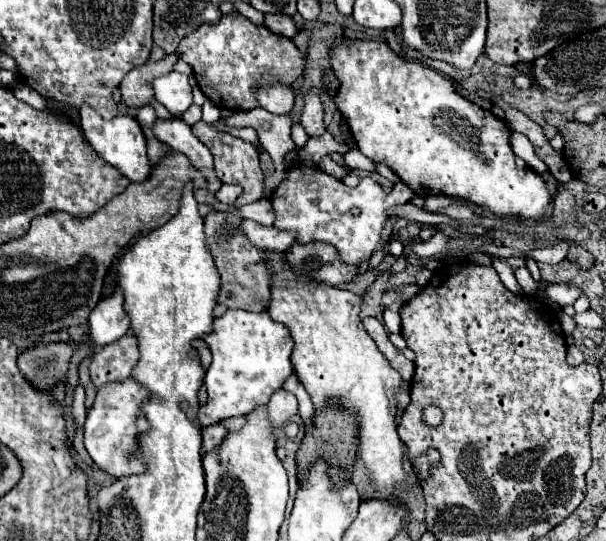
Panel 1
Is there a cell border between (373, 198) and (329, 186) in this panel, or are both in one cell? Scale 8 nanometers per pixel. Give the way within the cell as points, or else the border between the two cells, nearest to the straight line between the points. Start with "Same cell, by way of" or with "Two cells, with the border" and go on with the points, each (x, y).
Same cell, by way of (365, 199), (337, 195)

